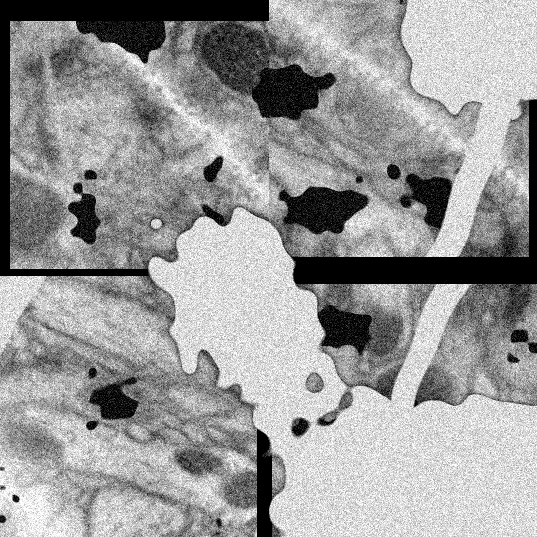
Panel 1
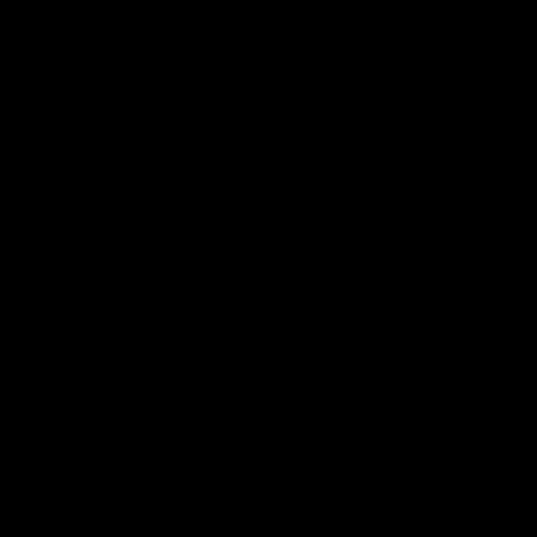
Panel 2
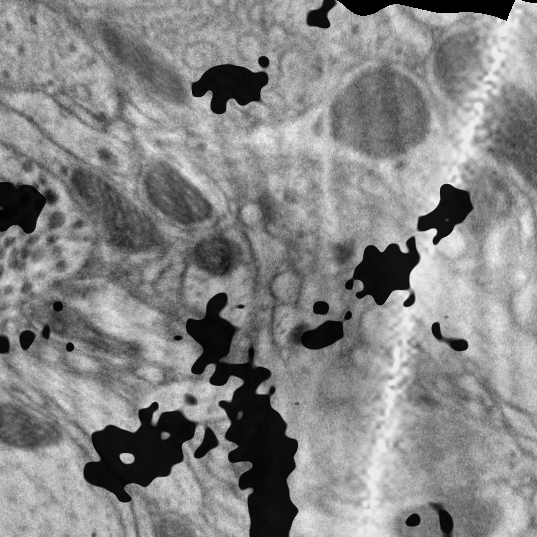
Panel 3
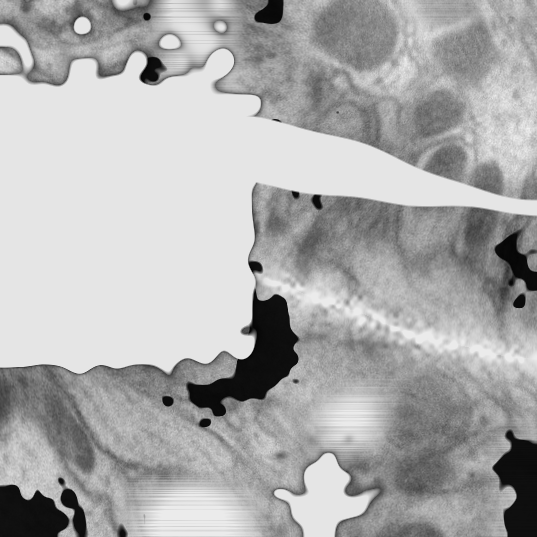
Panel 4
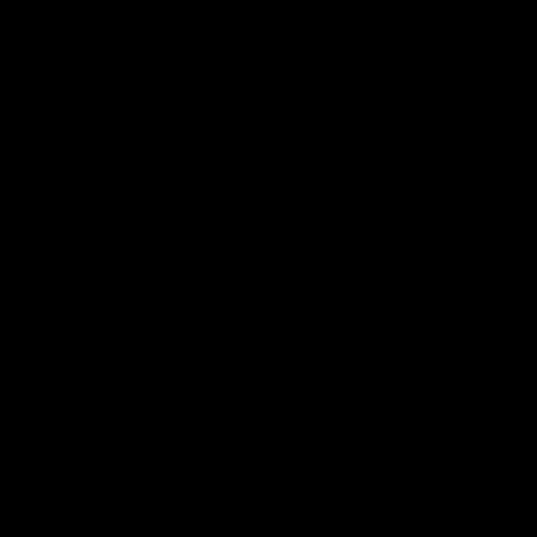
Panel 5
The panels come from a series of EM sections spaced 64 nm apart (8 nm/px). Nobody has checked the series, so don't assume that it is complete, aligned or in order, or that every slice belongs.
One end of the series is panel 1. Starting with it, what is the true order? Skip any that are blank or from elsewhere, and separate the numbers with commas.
1, 4, 3

